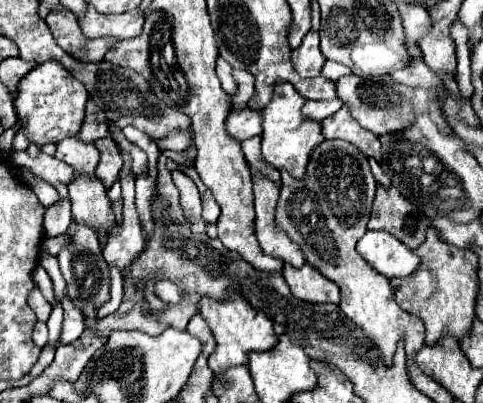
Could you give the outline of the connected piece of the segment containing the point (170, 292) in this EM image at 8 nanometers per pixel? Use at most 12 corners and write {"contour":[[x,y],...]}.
{"contour":[[169,280],[155,284],[155,293],[167,304],[181,301],[176,285]]}

